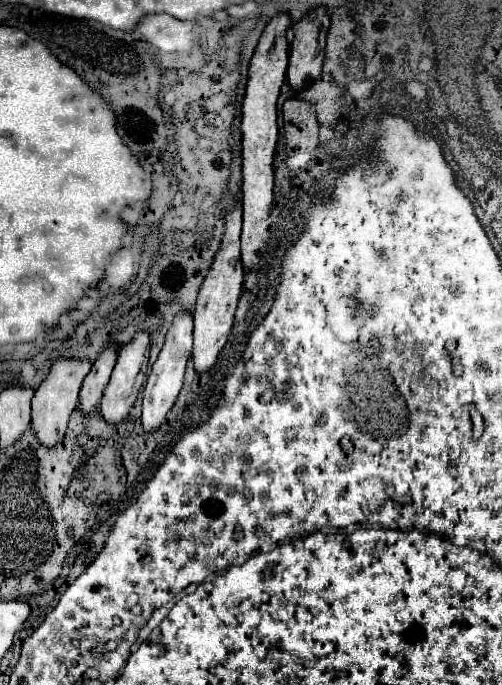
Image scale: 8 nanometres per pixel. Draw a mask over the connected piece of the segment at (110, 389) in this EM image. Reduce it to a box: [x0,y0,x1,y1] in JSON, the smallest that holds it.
[101,332,149,428]

